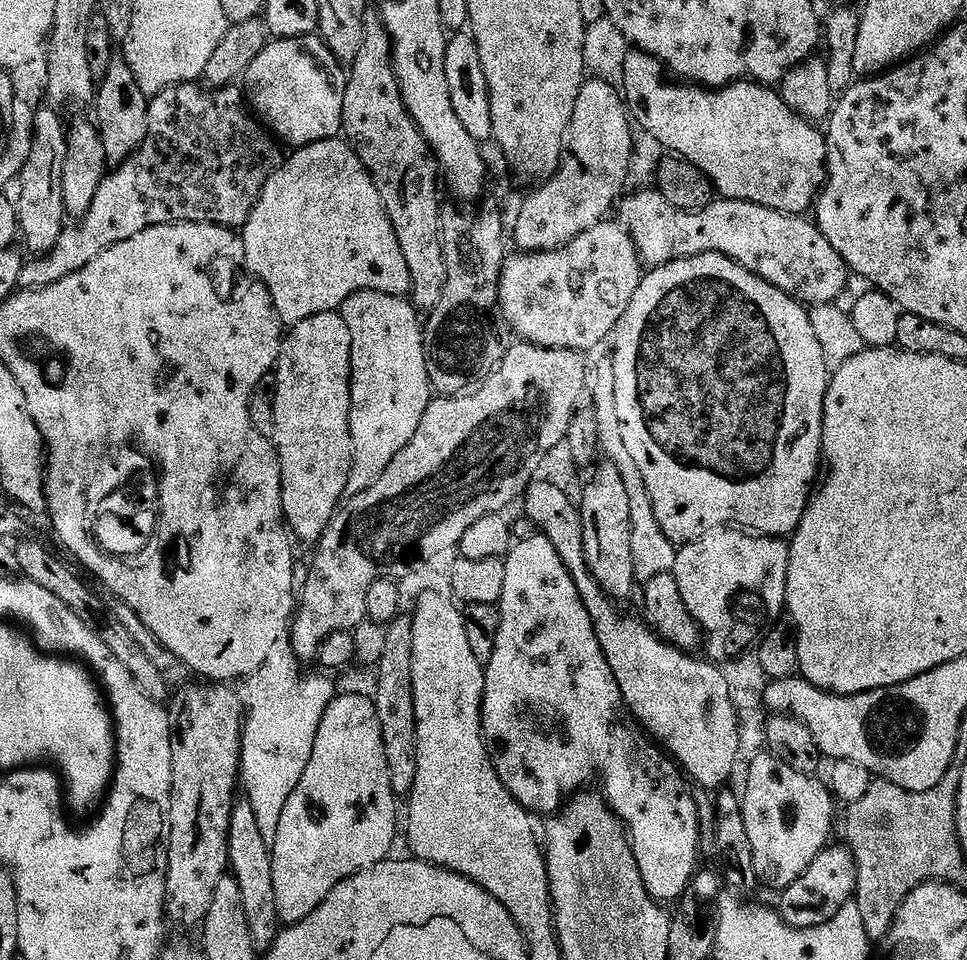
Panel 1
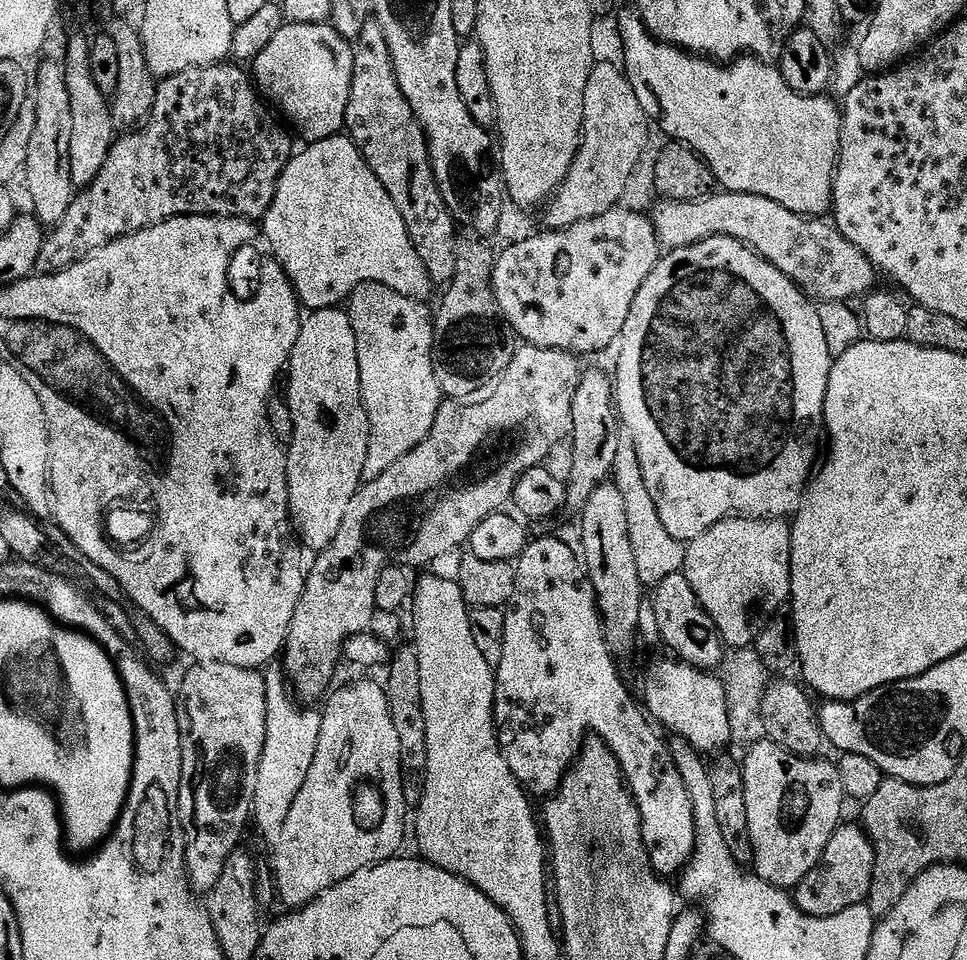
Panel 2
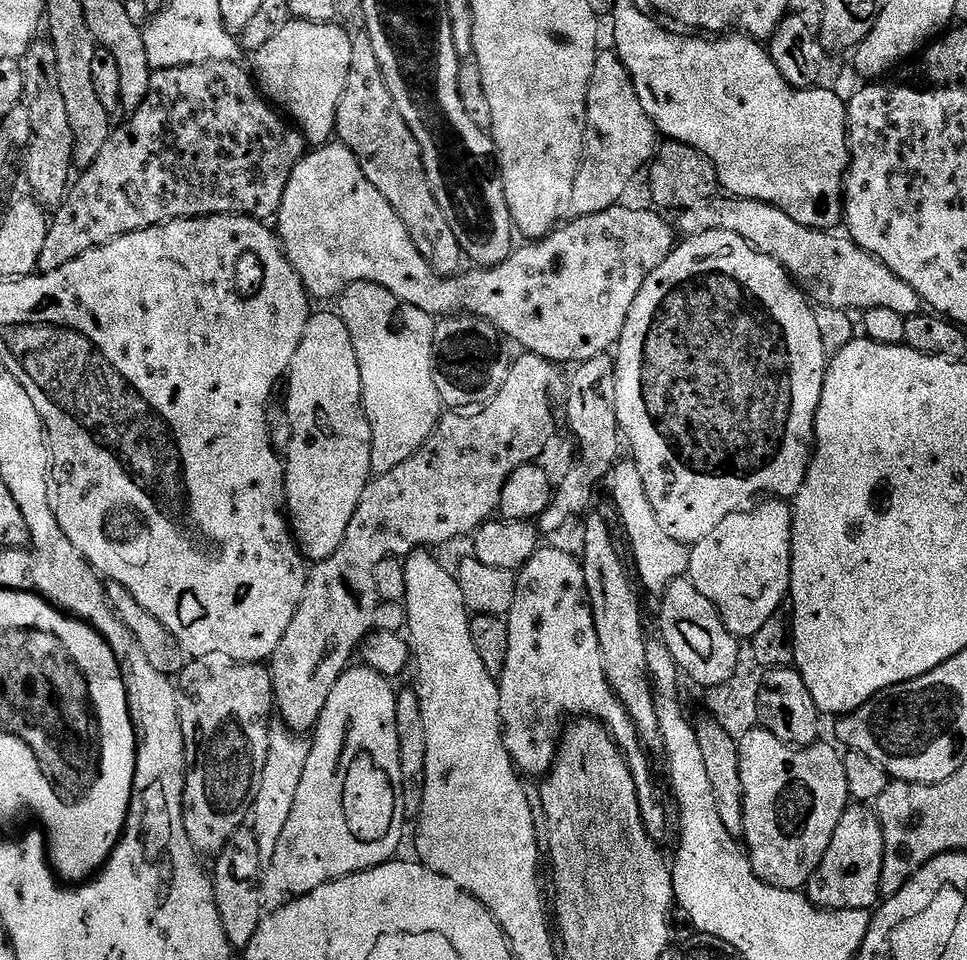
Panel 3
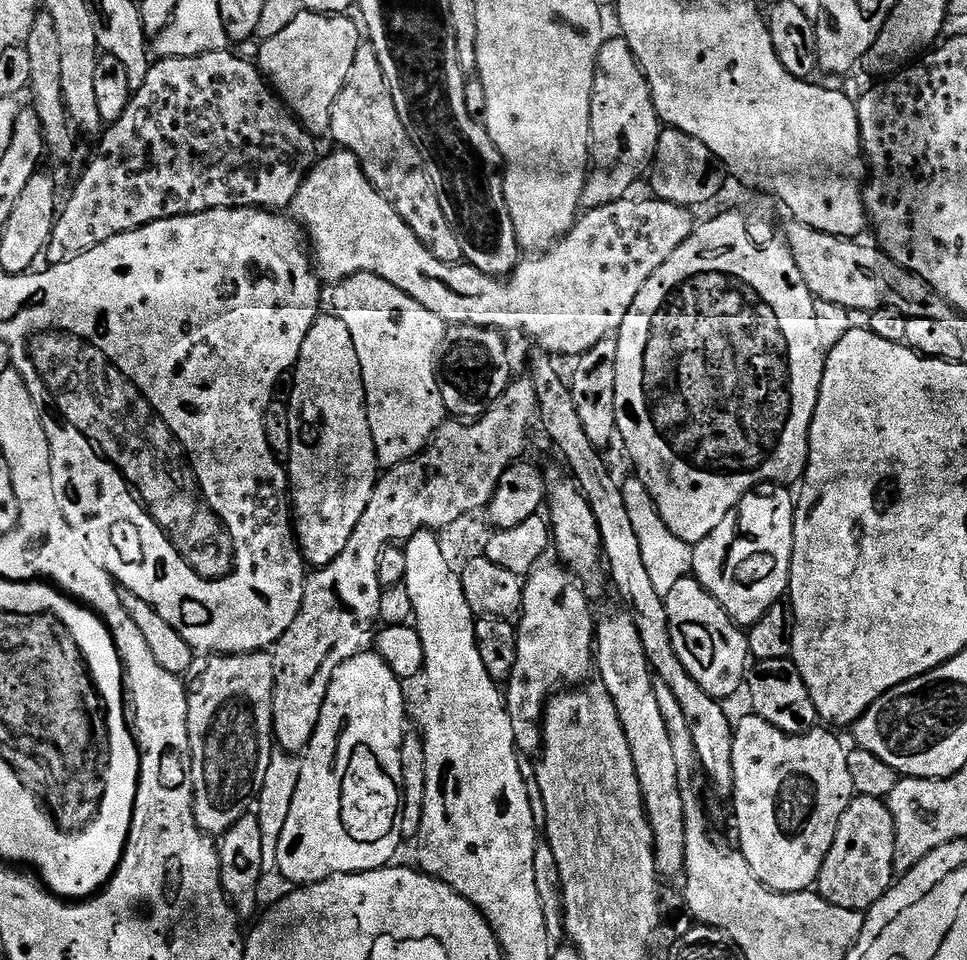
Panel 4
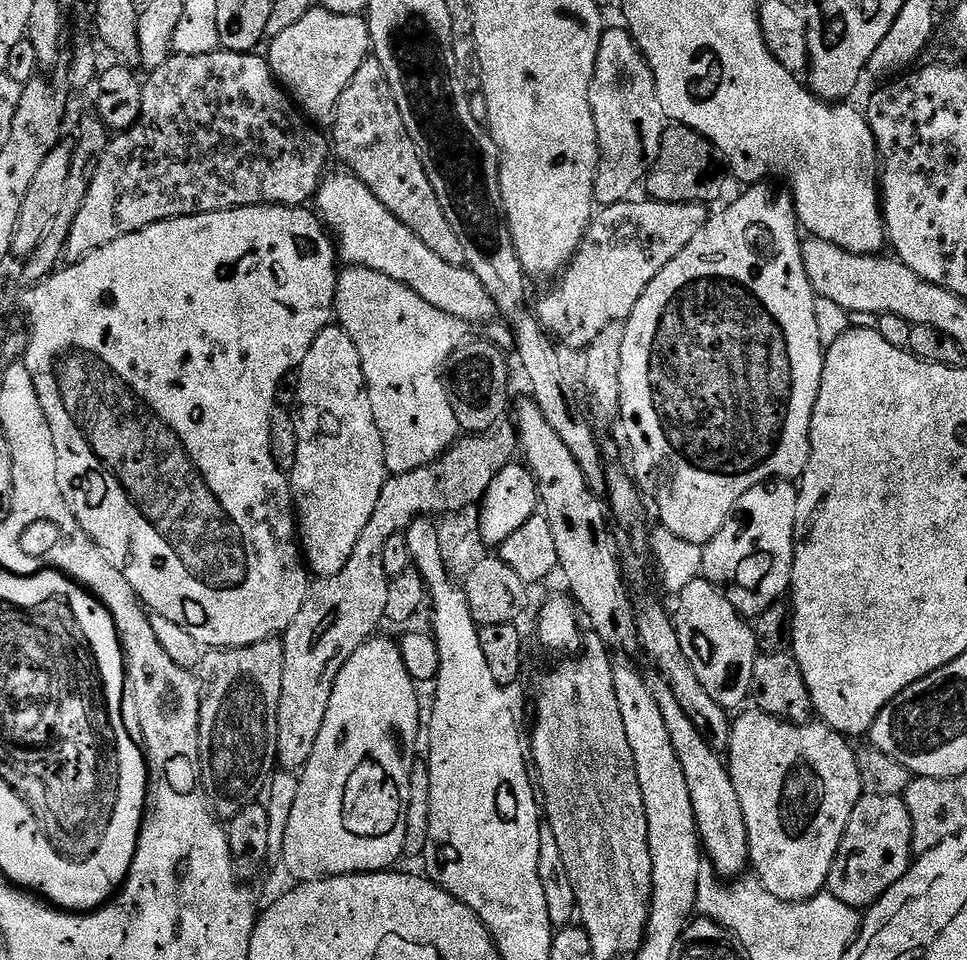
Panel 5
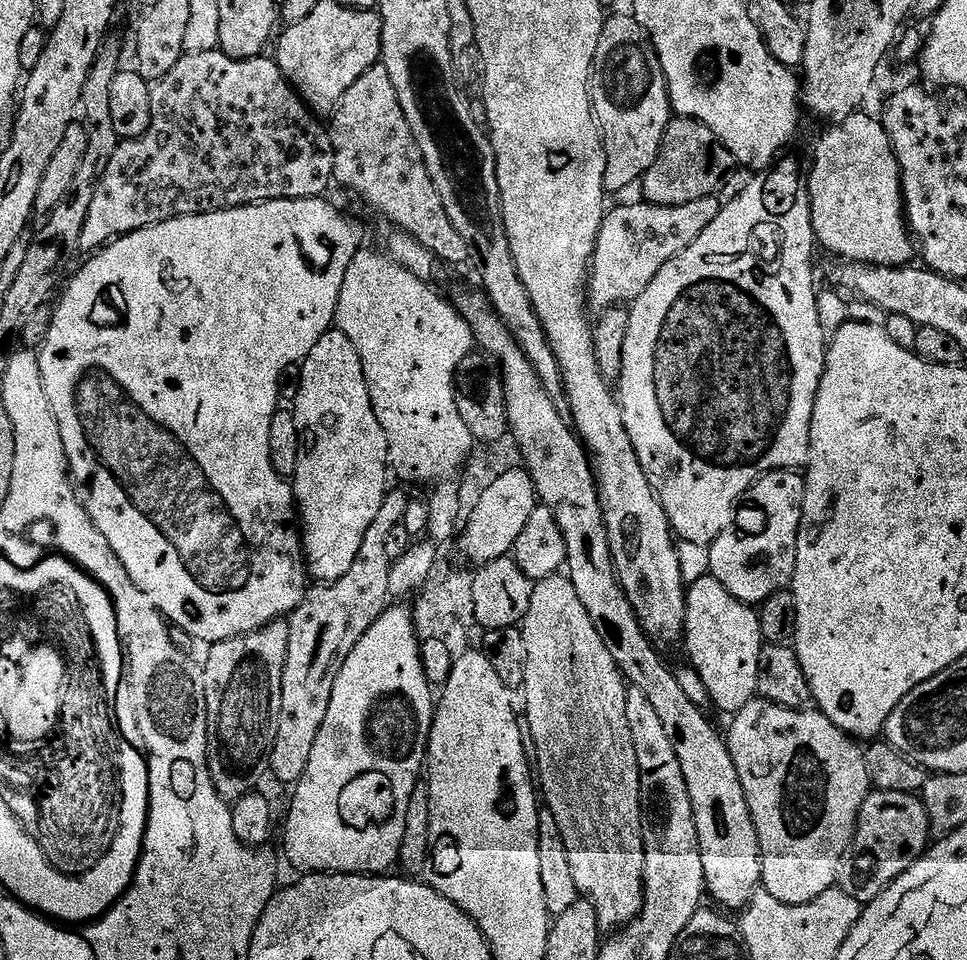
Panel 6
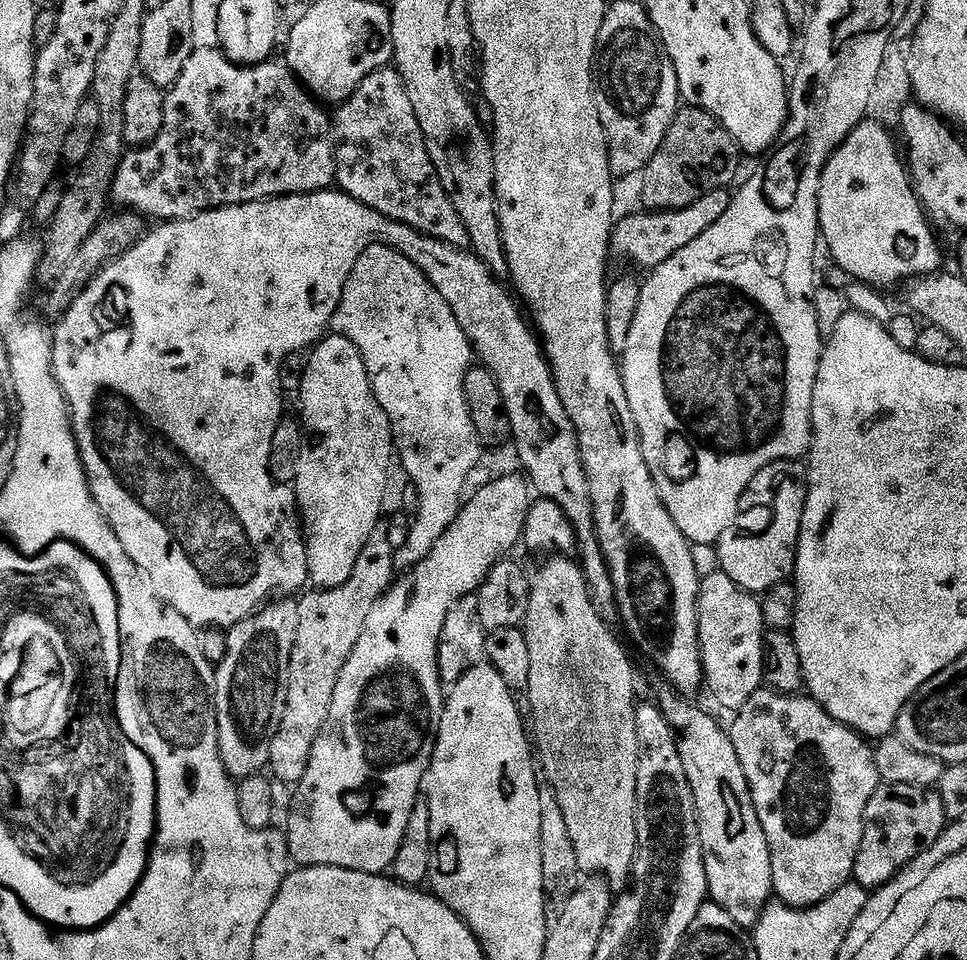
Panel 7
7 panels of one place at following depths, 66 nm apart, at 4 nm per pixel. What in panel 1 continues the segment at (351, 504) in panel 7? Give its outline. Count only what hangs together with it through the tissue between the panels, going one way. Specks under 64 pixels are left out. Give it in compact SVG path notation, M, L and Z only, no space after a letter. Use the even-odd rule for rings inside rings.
M339 311L319 312L310 318L300 320L291 329L292 332L283 337L280 349L280 359L276 361L274 377L276 376L276 392L272 396L272 426L270 439L276 445L276 457L280 460L280 473L282 474L282 502L284 503L284 518L293 533L304 540L319 541L328 529L328 523L336 517L342 501L345 499L344 491L348 488L348 479L354 476L354 457L352 455L352 435L350 434L350 410L352 409L352 339L346 322Z

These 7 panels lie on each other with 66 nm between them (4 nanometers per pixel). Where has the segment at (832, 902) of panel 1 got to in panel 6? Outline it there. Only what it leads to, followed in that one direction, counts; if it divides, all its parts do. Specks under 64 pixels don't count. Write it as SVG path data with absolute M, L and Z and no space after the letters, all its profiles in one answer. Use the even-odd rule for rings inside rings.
M898 790L869 791L858 814L852 844L840 865L838 887L861 906L886 890L930 847L928 815L923 799Z

